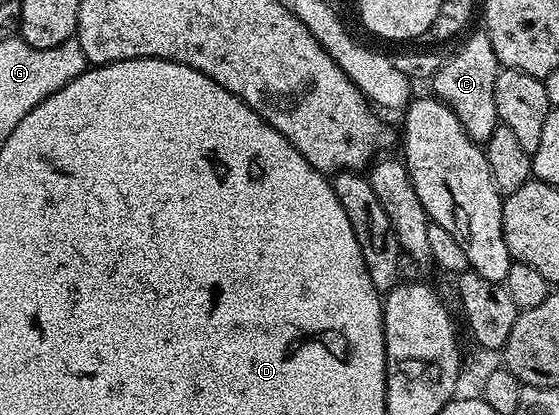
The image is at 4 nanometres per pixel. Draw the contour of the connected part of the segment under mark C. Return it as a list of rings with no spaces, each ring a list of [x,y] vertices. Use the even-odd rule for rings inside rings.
[[[478,31],[475,37],[468,38],[459,47],[455,57],[445,58],[443,66],[436,71],[432,80],[433,96],[453,111],[467,135],[479,143],[485,143],[500,124],[494,94],[494,84],[499,72],[500,66],[492,51],[490,38],[485,32]]]

